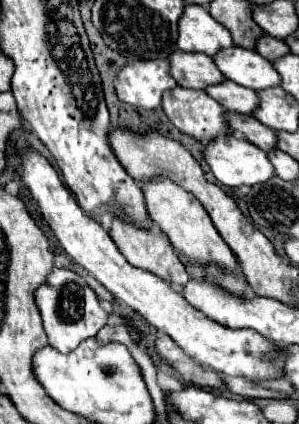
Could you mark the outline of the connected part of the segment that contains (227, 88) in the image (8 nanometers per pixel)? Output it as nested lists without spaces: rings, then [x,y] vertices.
[[[221,81],[217,85],[209,85],[205,89],[205,93],[209,97],[213,97],[219,105],[223,105],[227,111],[235,111],[235,113],[251,113],[251,107],[255,107],[257,99],[255,99],[255,91],[237,85],[233,81]]]

